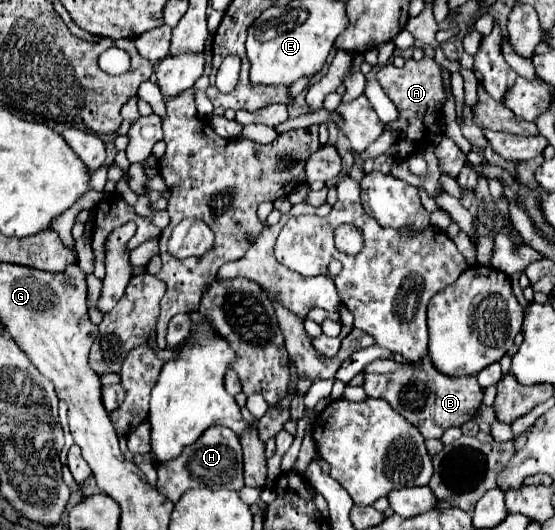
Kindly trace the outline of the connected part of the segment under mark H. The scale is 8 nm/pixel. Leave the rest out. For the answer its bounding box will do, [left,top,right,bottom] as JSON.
[157,426,243,502]

